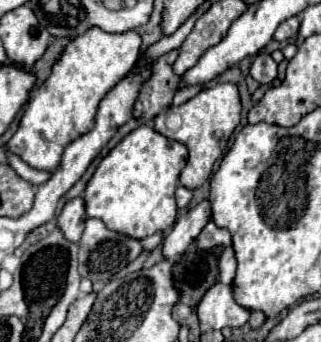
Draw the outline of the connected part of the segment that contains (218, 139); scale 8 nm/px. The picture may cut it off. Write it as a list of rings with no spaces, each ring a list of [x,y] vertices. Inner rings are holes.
[[[225,82],[225,84],[215,84],[213,88],[201,90],[197,96],[193,96],[185,104],[177,106],[177,108],[169,108],[167,112],[163,112],[155,118],[153,128],[157,132],[161,132],[163,136],[167,136],[171,140],[183,142],[189,148],[187,166],[181,172],[181,184],[185,188],[195,190],[195,188],[199,188],[201,184],[207,182],[207,178],[213,170],[213,164],[223,156],[233,130],[239,126],[241,108],[243,106],[241,106],[237,86],[231,84],[231,82]],[[173,116],[179,118],[179,126],[173,124]]]

